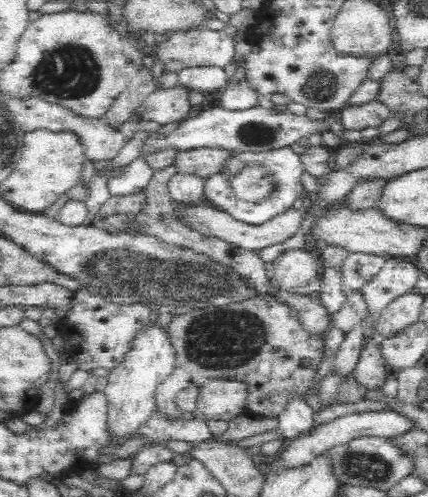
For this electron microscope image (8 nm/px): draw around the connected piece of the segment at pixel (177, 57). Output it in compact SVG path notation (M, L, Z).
M201 27L176 32L160 44L159 59L169 71L179 72L185 68L217 66L225 69L229 64L233 64L235 58L235 39L229 37L225 31L215 31Z

